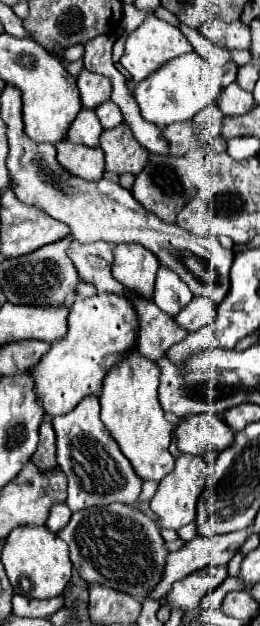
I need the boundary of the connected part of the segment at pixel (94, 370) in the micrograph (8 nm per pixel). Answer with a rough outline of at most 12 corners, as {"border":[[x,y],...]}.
{"border":[[117,294],[75,298],[67,334],[31,368],[45,414],[101,390],[135,346]]}

